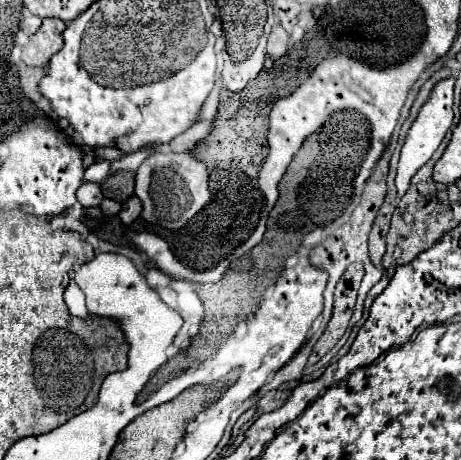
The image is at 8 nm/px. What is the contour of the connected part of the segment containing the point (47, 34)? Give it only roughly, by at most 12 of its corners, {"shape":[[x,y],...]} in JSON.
{"shape":[[44,19],[22,47],[22,61],[46,67],[64,45],[64,21]]}

